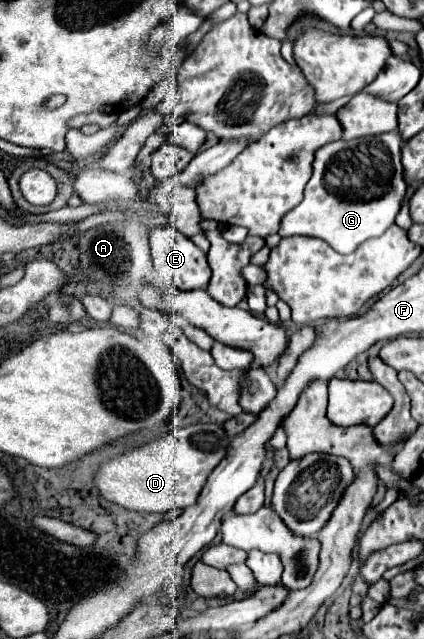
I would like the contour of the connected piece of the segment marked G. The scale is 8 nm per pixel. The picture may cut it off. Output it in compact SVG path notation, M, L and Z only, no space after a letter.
M398 132L358 140L330 142L316 152L314 174L304 188L304 200L280 222L280 236L320 238L340 254L350 254L368 238L382 236L402 208L408 184L398 164L402 138Z

